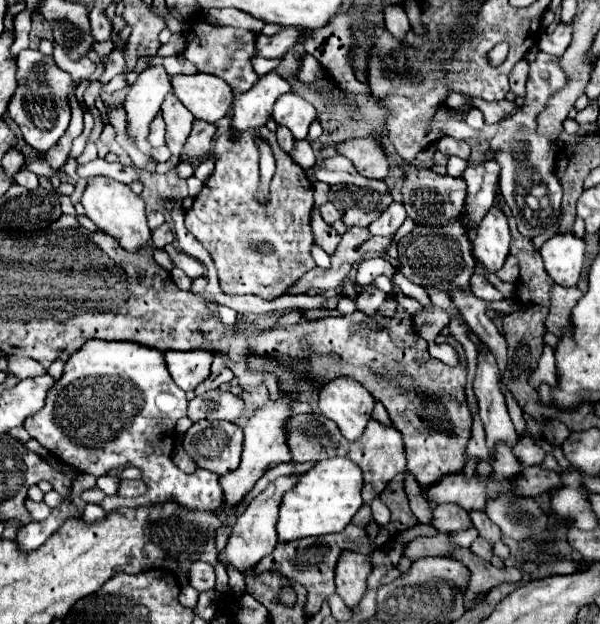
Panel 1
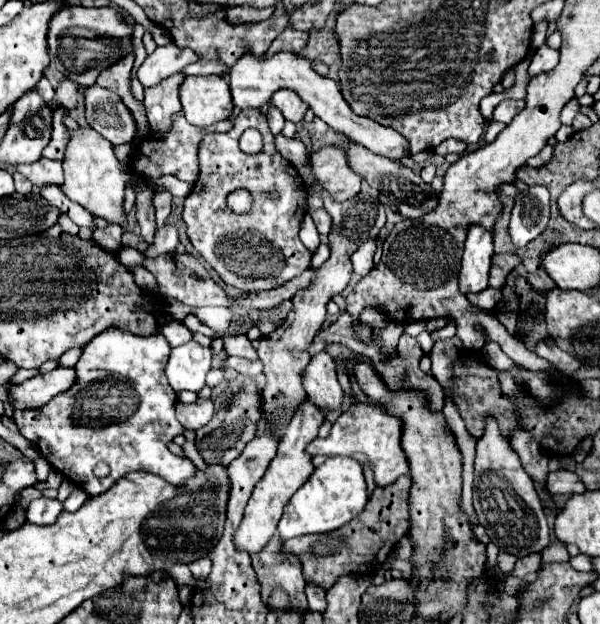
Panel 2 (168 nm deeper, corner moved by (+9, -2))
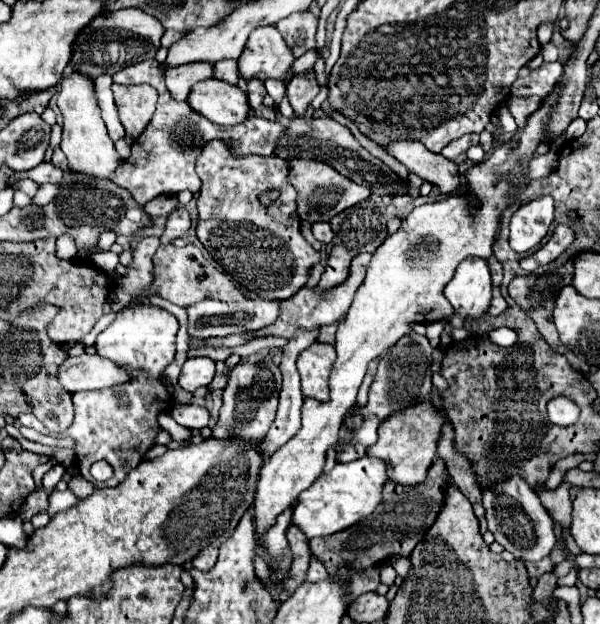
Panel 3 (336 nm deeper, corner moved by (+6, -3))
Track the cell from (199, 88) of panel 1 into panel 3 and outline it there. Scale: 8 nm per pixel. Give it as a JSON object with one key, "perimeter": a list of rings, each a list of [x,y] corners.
{"perimeter":[[[217,78],[195,84],[187,102],[191,102],[193,110],[199,110],[199,114],[221,126],[237,126],[245,122],[251,110],[243,88]]]}

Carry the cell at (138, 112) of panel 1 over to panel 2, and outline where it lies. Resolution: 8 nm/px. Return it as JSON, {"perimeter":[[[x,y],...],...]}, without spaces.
{"perimeter":[[[176,45],[156,47],[154,53],[146,57],[146,61],[138,69],[138,81],[144,89],[158,85],[166,77],[182,71],[186,65],[196,63],[198,57],[190,49],[178,49]]]}

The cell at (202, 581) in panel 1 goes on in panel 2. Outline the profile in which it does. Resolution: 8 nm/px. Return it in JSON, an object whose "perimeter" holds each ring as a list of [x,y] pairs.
{"perimeter":[[[202,557],[202,559],[198,559],[198,561],[194,561],[194,563],[190,563],[188,567],[190,567],[190,571],[192,571],[192,575],[196,577],[196,579],[204,579],[204,577],[208,577],[208,573],[210,573],[210,561],[208,561],[208,557]]]}

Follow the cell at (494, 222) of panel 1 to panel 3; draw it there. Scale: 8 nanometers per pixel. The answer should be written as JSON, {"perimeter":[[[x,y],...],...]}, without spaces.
{"perimeter":[[[467,258],[445,286],[445,298],[463,320],[479,320],[491,306],[491,274],[483,258]]]}

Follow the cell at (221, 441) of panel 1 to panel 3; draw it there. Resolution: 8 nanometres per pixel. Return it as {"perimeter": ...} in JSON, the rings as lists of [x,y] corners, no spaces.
{"perimeter":[[[263,360],[261,364],[255,362],[241,362],[237,364],[227,380],[223,390],[223,406],[219,414],[219,422],[213,430],[215,438],[241,438],[257,444],[259,438],[267,434],[271,422],[275,418],[275,410],[279,406],[279,390],[281,390],[281,372],[273,360]]]}

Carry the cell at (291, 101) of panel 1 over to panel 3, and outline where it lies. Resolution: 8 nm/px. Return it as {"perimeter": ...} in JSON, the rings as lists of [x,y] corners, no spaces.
{"perimeter":[[[307,70],[307,72],[291,78],[291,82],[287,86],[287,96],[291,100],[295,116],[307,114],[307,106],[317,96],[317,92],[319,92],[319,84],[317,84],[313,70]]]}

